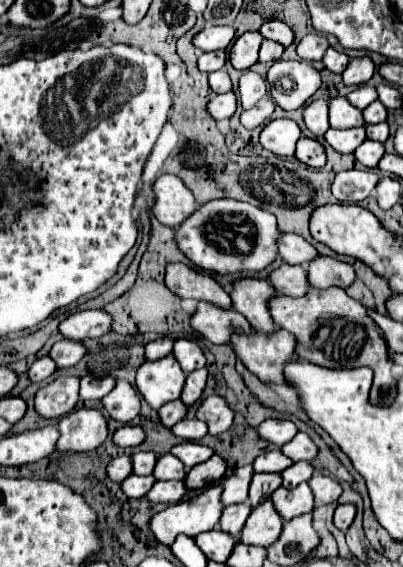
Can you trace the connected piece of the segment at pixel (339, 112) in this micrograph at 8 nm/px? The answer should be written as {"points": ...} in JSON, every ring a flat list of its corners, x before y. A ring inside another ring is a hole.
{"points":[[346,97,330,99,328,109,330,109,330,125,334,129,348,129,348,127,364,125,362,111,356,109,354,105,350,105,350,101]]}

